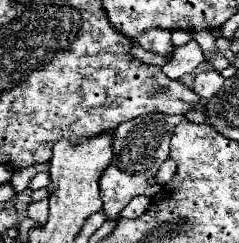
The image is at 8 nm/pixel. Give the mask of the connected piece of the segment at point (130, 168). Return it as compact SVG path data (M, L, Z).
M147 114L139 116L131 122L119 124L119 128L113 132L113 158L111 164L105 168L99 186L101 186L101 198L103 198L103 212L107 214L107 220L113 220L119 216L119 212L129 204L133 196L149 196L153 198L159 190L151 188L147 180L151 180L159 166L169 156L169 138L171 130L183 120L183 116L163 116L163 114Z

